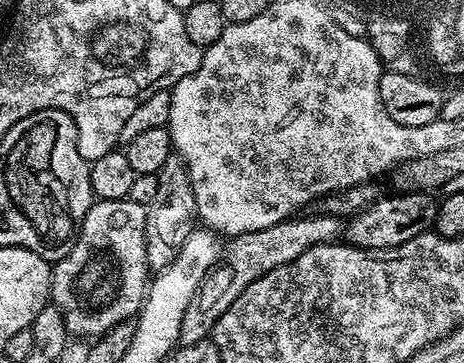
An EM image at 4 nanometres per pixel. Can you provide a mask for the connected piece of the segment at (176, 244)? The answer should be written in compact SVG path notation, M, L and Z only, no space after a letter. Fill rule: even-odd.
M172 154L164 167L155 175L154 196L148 204L145 220L145 254L147 267L159 272L176 258L182 244L194 229L197 210L190 177L181 158Z

